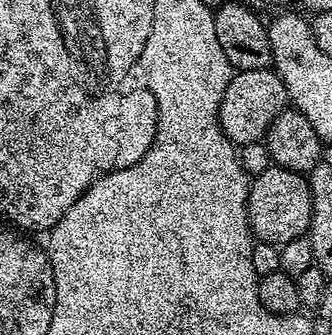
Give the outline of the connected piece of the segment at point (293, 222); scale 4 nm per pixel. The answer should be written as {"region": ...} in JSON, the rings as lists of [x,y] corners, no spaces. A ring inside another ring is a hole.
{"region":[[[271,164],[264,172],[253,175],[248,192],[248,220],[250,232],[260,242],[270,242],[281,248],[288,240],[307,237],[312,220],[312,192],[307,175],[297,174],[283,166]]]}

